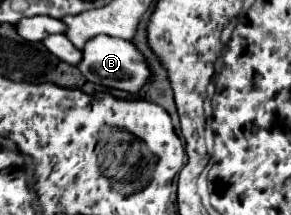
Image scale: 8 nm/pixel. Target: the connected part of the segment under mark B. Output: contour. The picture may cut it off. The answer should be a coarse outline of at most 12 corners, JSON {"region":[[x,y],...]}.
{"region":[[98,35],[76,67],[90,83],[138,93],[150,77],[130,41]]}

